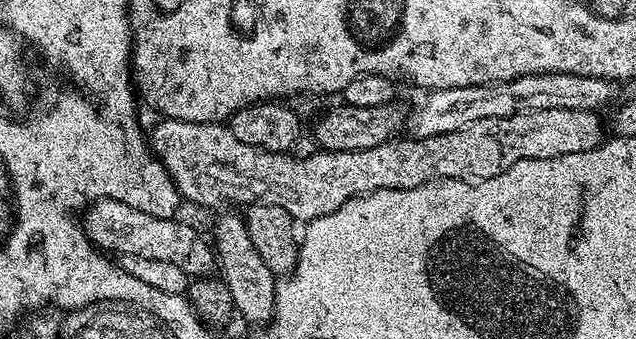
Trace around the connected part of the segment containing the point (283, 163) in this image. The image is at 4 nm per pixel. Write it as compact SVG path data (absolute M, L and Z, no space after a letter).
M542 108L541 110L527 110L526 112L518 112L514 116L502 116L494 120L478 120L474 124L470 124L466 128L462 128L458 132L446 132L442 136L426 136L425 138L409 138L407 136L397 137L391 142L382 144L378 148L366 148L365 150L355 150L354 152L330 152L317 151L316 154L306 158L306 160L296 159L292 154L266 152L265 149L252 148L250 145L235 139L231 127L217 122L198 122L198 121L182 121L174 120L173 118L161 119L156 128L150 132L150 145L157 159L167 168L169 176L174 180L176 190L179 191L181 199L188 199L198 206L206 208L216 208L226 201L238 202L241 206L249 206L254 203L274 204L275 207L283 208L288 212L293 221L309 222L317 219L318 216L324 216L330 212L334 212L338 208L342 208L342 204L346 204L350 199L356 198L359 194L369 194L375 190L405 190L406 188L414 188L420 186L423 182L434 182L437 178L453 178L454 180L462 180L463 182L485 182L494 176L498 176L502 172L506 172L514 164L518 164L522 160L550 160L558 156L570 156L574 152L590 152L594 148L603 146L606 141L604 135L604 126L606 130L606 122L600 119L601 115L595 110L571 110L570 108Z

